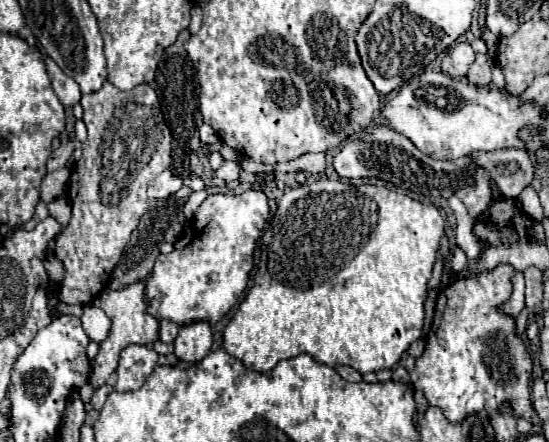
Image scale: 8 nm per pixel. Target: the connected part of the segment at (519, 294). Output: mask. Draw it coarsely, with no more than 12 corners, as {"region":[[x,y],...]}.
{"region":[[523,273],[513,275],[513,295],[501,307],[503,313],[519,315],[525,307]]}

